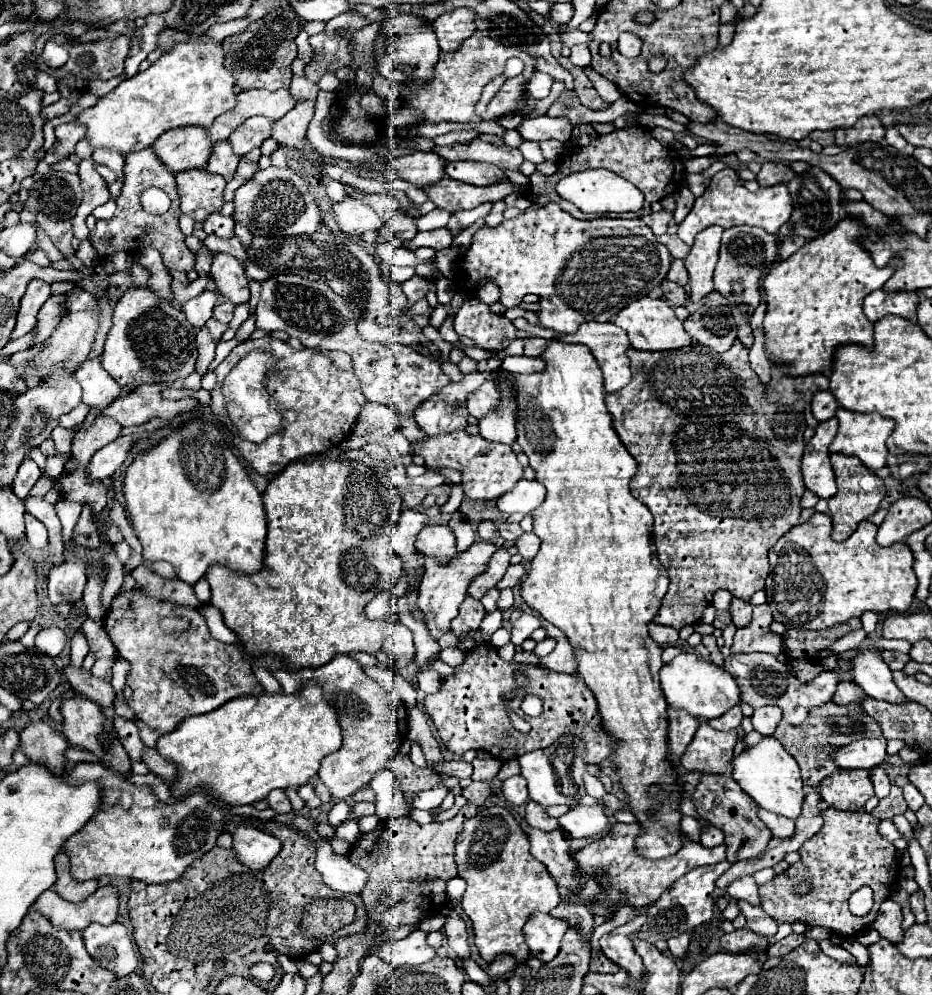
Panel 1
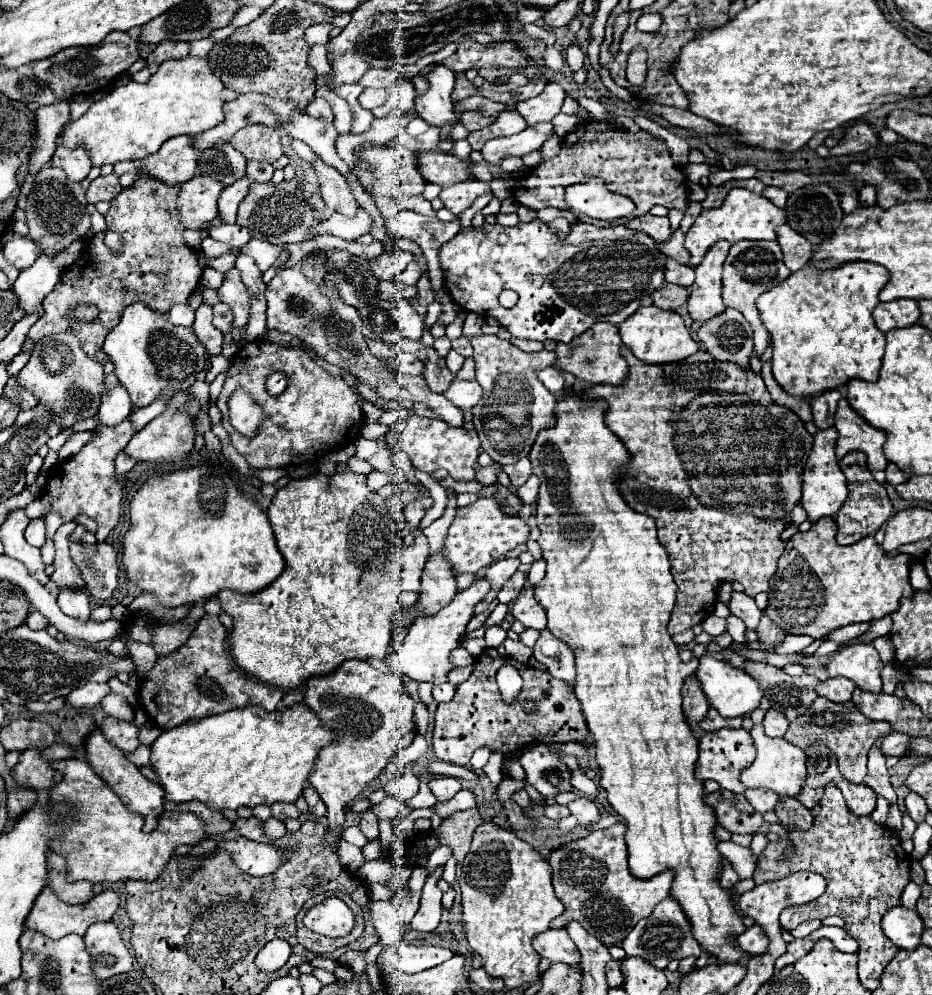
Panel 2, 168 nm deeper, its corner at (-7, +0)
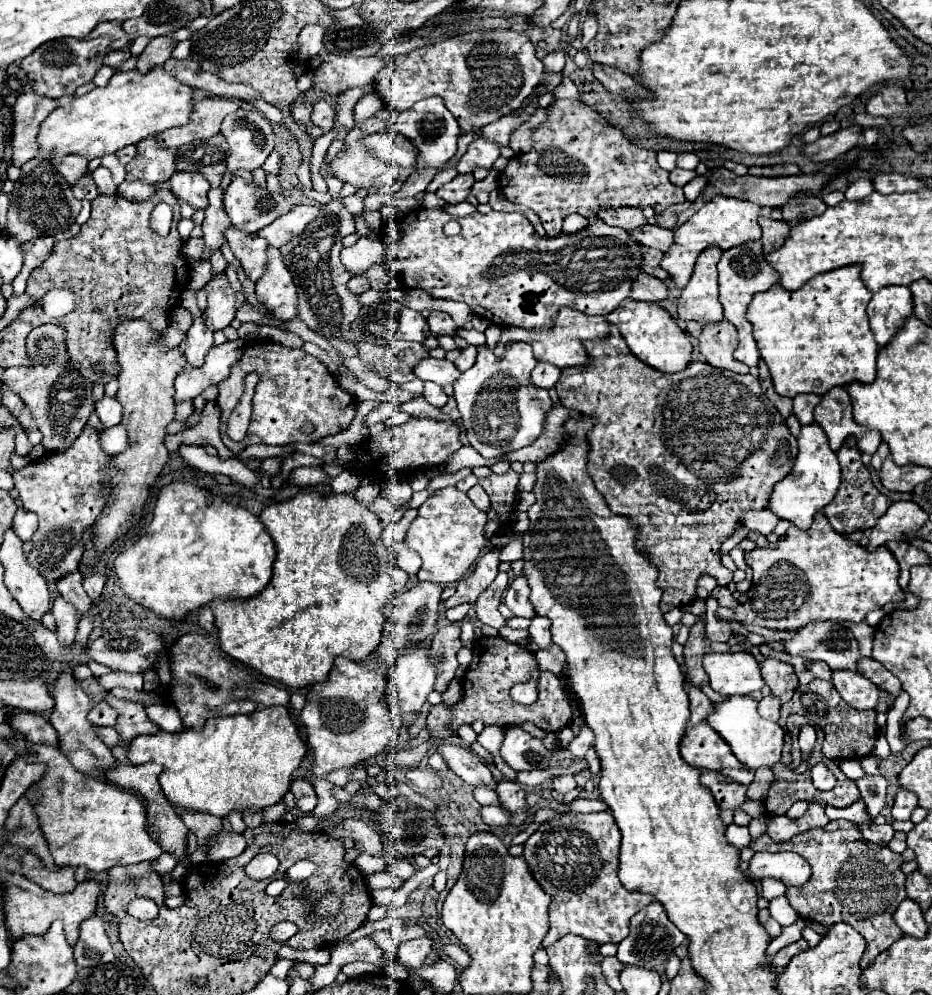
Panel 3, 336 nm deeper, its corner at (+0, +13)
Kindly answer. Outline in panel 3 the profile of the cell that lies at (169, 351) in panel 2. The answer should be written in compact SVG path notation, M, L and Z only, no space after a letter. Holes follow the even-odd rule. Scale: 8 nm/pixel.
M125 320L117 326L115 334L115 350L121 364L119 380L119 392L117 400L123 406L123 420L121 424L127 426L127 438L129 444L125 452L111 456L113 470L121 470L123 478L113 482L113 488L107 490L107 506L103 508L101 516L91 526L93 534L93 550L97 552L97 558L107 552L107 548L117 542L119 538L125 538L141 520L143 506L149 498L149 486L155 482L159 472L163 470L169 452L163 444L165 438L165 426L173 422L173 380L181 372L181 366L187 362L183 354L183 346L165 352L163 348L163 336L157 338L157 334L147 326L143 320Z

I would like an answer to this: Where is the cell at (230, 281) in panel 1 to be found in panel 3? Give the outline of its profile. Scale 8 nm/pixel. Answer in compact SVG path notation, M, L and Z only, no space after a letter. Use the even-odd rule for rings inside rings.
M225 274L215 276L207 286L207 310L203 312L205 326L211 332L227 328L235 318L235 294L225 278Z

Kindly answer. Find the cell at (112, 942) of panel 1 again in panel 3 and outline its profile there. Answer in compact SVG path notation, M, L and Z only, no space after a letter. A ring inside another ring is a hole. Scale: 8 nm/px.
M97 916L81 924L81 936L75 946L75 962L79 968L97 966L115 958L111 942L105 934L105 924Z

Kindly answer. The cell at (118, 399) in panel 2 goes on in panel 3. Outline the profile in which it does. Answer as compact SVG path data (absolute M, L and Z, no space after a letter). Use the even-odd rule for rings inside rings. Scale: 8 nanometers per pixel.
M105 396L103 400L95 402L95 410L97 410L97 416L105 430L121 422L121 404L115 398Z

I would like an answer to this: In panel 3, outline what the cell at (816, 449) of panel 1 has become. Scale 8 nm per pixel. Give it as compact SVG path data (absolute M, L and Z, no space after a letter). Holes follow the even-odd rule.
M817 424L803 426L797 444L799 452L795 464L791 472L773 486L767 510L771 510L781 520L789 520L799 530L809 530L813 516L835 498L835 492L841 482L841 466L835 452L829 448L829 442L825 440L825 432L821 432Z

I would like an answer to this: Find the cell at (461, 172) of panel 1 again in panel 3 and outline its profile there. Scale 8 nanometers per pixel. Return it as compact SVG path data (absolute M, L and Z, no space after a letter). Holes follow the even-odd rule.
M389 132L367 134L363 138L363 144L367 152L387 164L413 168L413 156L417 156L417 152L413 152L413 144L409 144L409 140L401 140L401 136L391 136Z

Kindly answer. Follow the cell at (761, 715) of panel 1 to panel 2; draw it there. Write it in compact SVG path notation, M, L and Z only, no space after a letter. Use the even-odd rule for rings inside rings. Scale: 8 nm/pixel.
M768 709L762 725L764 725L768 737L784 737L784 733L788 729L788 719L784 717L784 713L780 713L776 709Z

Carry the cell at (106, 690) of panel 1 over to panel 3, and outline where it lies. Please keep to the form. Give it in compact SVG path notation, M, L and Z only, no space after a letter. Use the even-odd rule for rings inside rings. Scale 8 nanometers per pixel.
M105 694L105 700L119 712L115 730L119 732L119 736L125 742L131 742L133 738L137 738L141 734L155 734L155 732L159 732L159 726L149 720L143 704L117 700L111 694Z

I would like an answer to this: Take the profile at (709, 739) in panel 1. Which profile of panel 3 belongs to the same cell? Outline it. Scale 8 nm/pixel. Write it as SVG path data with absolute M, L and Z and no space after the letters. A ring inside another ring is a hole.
M705 720L685 730L681 738L681 756L687 764L703 770L741 768L741 762L733 756L729 744L725 744Z

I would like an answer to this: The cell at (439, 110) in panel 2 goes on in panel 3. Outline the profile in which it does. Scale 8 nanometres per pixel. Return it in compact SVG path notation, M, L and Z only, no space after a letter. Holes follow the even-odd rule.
M439 96L425 98L417 102L409 112L397 114L397 118L387 126L387 132L393 136L407 138L415 150L417 150L417 162L413 170L421 168L445 168L449 160L457 154L457 138L461 136L461 128L457 120L453 120L453 114L445 108L443 100Z

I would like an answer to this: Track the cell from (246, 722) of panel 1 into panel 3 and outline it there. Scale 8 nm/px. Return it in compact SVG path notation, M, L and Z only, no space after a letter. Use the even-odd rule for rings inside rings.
M271 706L271 708L259 708L259 710L255 710L253 714L243 714L243 716L241 716L241 714L235 714L235 716L223 716L223 718L217 718L217 720L207 720L207 724L205 724L203 730L185 728L183 732L175 732L175 734L169 734L169 732L163 732L163 730L161 730L161 732L153 734L153 736L137 736L137 738L133 738L131 744L129 744L127 758L129 758L129 762L135 764L135 766L137 766L137 764L145 764L145 762L149 762L149 760L151 760L151 762L159 762L159 764L163 766L161 788L163 788L167 800L169 800L175 808L181 808L181 810L187 810L187 812L209 812L209 814L213 814L213 816L227 818L231 812L239 812L239 814L243 814L245 810L249 810L249 812L261 812L263 808L277 804L277 802L285 796L285 792L289 790L291 772L293 772L295 768L299 768L299 764L301 764L301 760L305 758L305 754L307 754L307 746L305 746L305 742L299 738L297 726L295 726L295 722L291 720L287 708L283 708L283 706Z

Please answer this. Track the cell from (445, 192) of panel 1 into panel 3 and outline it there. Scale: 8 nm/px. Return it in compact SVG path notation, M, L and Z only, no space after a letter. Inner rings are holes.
M459 174L451 182L443 184L435 194L439 198L443 198L447 204L459 204L469 196L473 182L475 182L475 178L471 174Z

